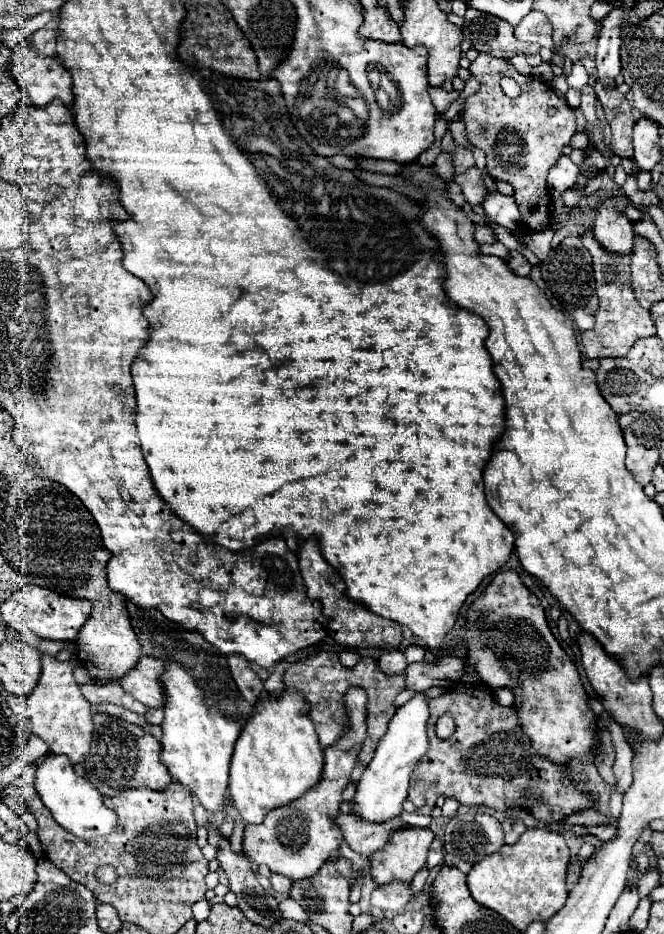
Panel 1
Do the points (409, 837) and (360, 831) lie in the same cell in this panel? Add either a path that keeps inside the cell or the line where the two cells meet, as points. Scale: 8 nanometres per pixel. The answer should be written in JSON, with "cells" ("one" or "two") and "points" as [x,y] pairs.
{"cells":"two","points":[[369,858],[372,857],[374,852],[377,852],[387,844],[387,841],[390,840],[390,836],[394,835],[394,832],[409,826]]}

